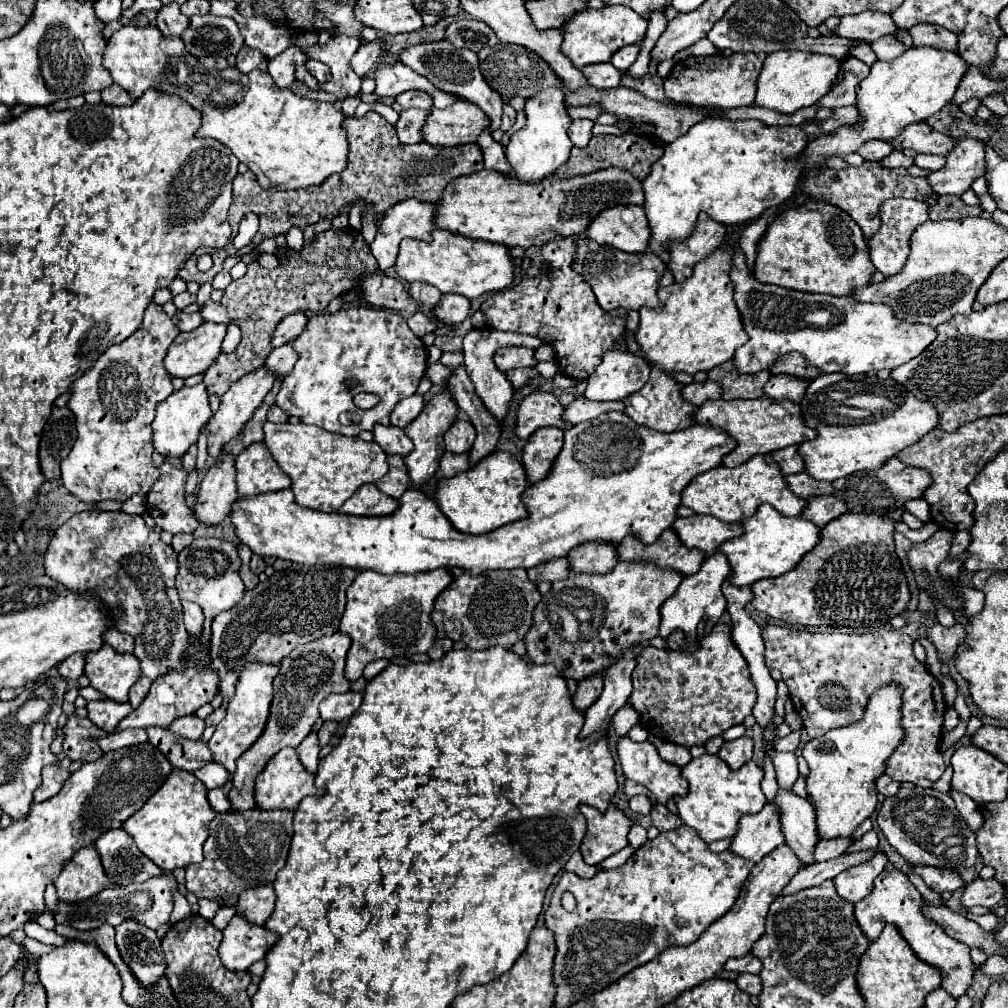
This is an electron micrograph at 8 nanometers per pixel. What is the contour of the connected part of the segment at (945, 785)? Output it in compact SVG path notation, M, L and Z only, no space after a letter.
M951 765L947 766L942 777L933 785L933 788L942 793L948 793L950 790L950 781L953 775Z

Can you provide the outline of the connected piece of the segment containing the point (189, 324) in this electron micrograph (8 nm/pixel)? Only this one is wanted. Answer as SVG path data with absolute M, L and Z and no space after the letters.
M196 311L196 313L192 313L192 315L188 315L188 313L178 313L178 323L176 323L176 327L180 329L180 331L190 331L190 329L194 329L196 325L202 325L204 323L204 319L202 319L202 315L200 315L200 311Z

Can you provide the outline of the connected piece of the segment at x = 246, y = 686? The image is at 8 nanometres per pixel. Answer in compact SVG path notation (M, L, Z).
M248 663L240 671L240 679L236 683L234 697L230 699L230 703L226 707L226 717L220 721L220 725L216 727L216 731L208 743L214 763L220 763L222 767L226 767L228 773L234 773L236 759L248 747L252 747L252 743L256 743L256 739L264 731L264 723L268 719L268 711L270 711L270 703L272 703L272 679L278 675L278 669L280 669L278 663L272 663L272 665Z

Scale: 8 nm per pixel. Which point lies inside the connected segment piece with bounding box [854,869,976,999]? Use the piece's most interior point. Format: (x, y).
(894, 900)

